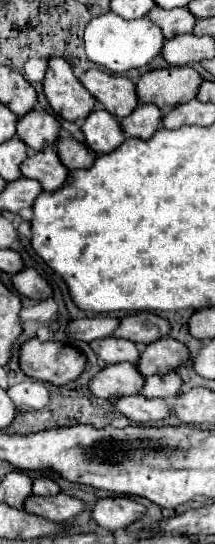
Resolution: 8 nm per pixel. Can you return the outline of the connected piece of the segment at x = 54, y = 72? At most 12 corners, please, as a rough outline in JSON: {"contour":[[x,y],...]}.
{"contour":[[65,58],[49,60],[43,92],[67,122],[85,120],[95,98]]}

